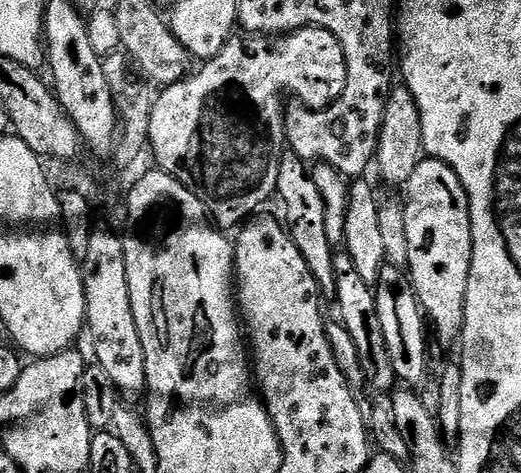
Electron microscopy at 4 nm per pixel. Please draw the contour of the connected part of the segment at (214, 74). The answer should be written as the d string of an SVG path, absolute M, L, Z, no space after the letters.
M305 26L302 30L290 30L289 33L280 36L269 37L264 34L251 34L248 36L230 37L225 43L221 53L208 59L204 63L205 66L197 75L185 78L184 81L177 82L173 86L166 86L156 95L153 103L153 111L151 112L151 124L149 143L151 154L157 157L156 165L165 173L169 174L175 180L179 180L189 191L192 192L200 202L205 205L209 212L210 219L218 227L225 226L240 227L250 216L256 215L257 210L261 206L261 202L265 202L277 189L277 181L279 180L279 164L283 160L283 156L287 153L287 143L285 141L285 111L287 102L284 102L285 93L294 94L294 99L300 100L304 105L310 108L320 108L322 106L330 106L335 100L339 100L339 96L343 96L343 88L347 88L347 60L343 56L343 44L339 44L339 40L335 40L335 36L331 36L331 32L327 32L318 26Z

